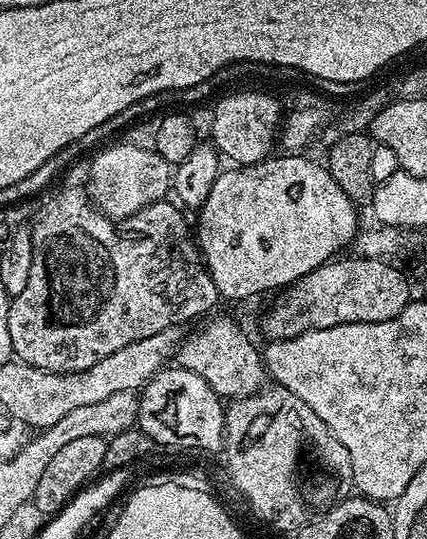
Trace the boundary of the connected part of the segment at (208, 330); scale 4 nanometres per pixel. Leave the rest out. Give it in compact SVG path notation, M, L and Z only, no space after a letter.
M210 319L199 325L204 327L197 328L180 343L178 366L189 369L189 373L197 373L197 377L205 377L205 381L209 381L224 400L234 401L257 393L269 379L260 348L251 344L250 337L233 320Z

